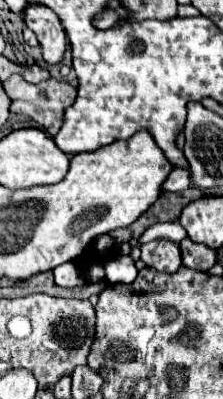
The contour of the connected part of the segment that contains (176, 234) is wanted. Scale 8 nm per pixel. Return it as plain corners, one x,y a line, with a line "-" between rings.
157,223
157,225
153,225
153,227
149,227
143,235
141,235
141,243
147,243
147,241
151,241
151,239
171,239
175,243
179,243
179,241
183,241
187,237
187,233
183,231
183,227
181,227
181,223

